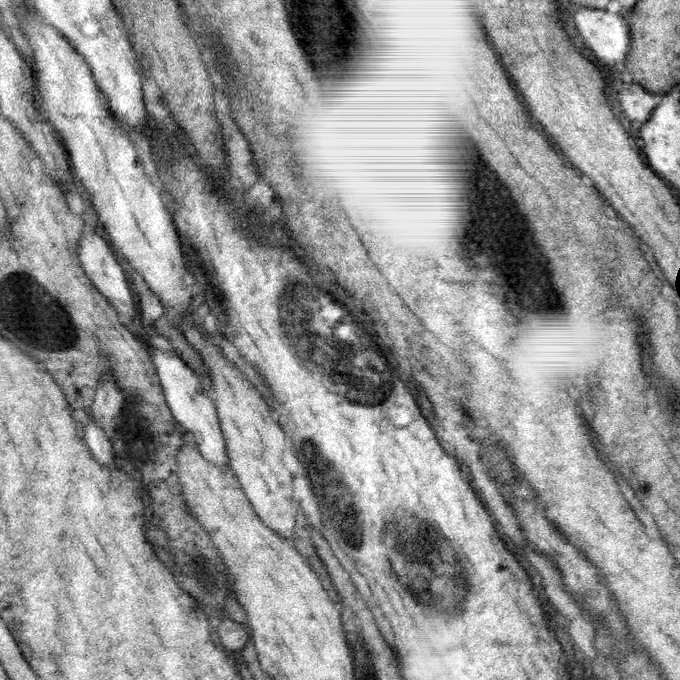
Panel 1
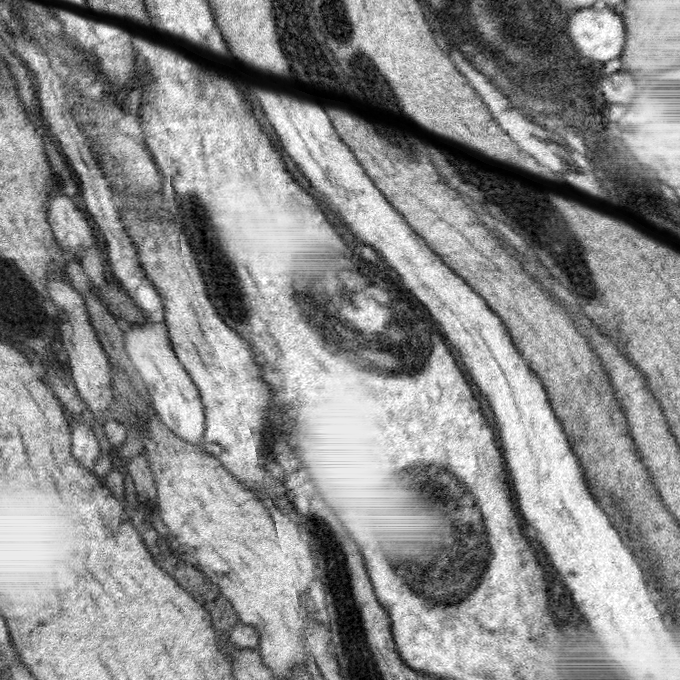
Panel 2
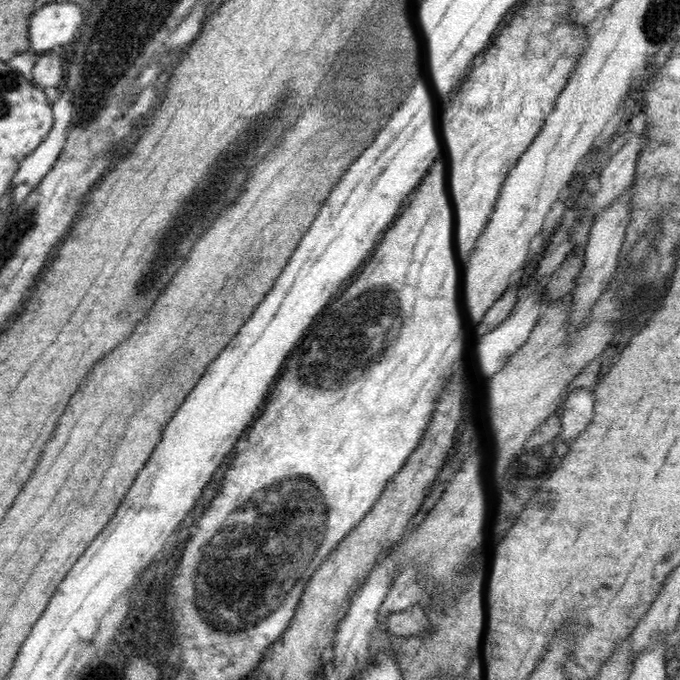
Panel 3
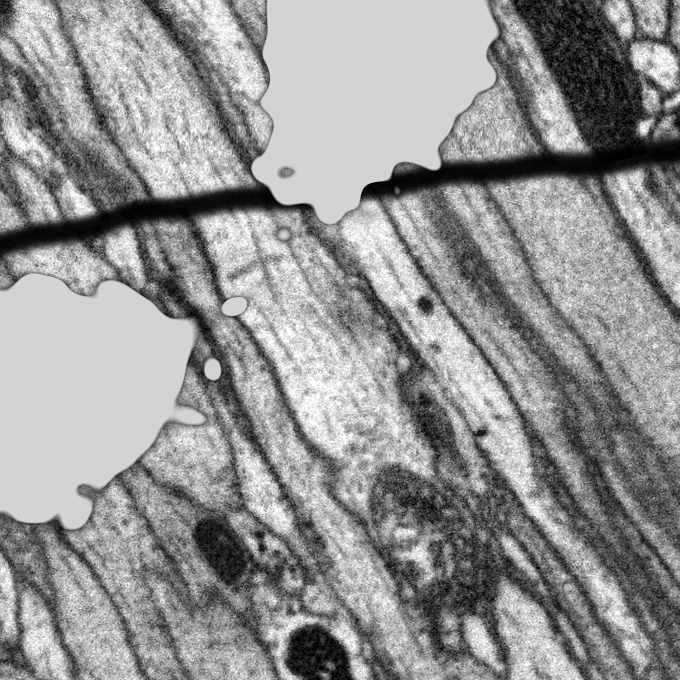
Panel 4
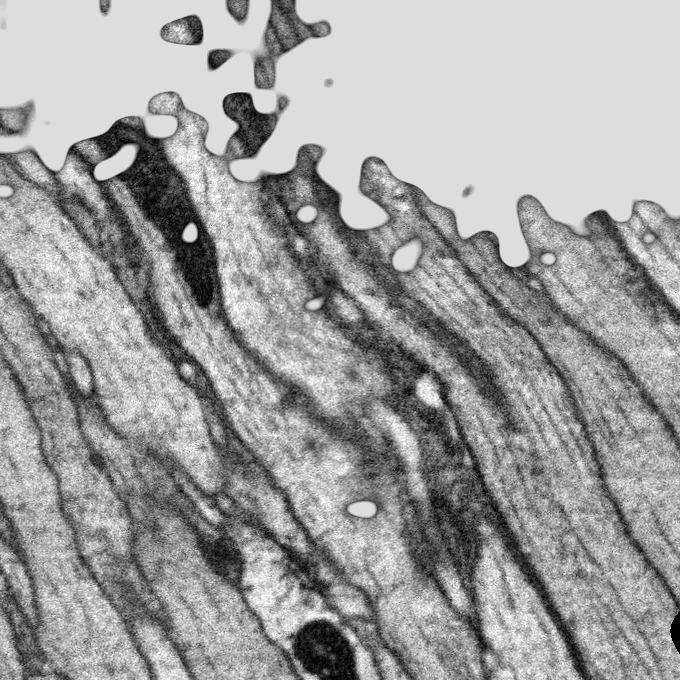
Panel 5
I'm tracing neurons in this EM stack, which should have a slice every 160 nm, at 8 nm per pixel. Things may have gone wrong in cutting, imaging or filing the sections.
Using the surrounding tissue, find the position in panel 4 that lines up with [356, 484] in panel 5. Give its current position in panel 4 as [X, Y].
[340, 475]

